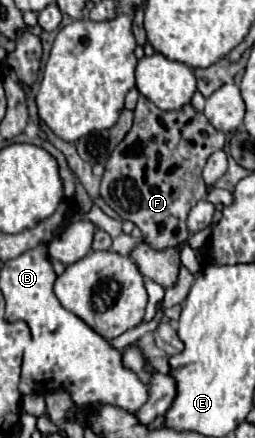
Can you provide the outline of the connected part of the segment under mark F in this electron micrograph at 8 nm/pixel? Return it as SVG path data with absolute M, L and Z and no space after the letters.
M140 96L134 110L134 126L106 162L100 196L122 220L130 220L140 228L148 246L154 250L174 248L188 238L186 216L190 208L206 196L202 168L208 156L222 150L224 144L226 136L192 106L162 112Z

